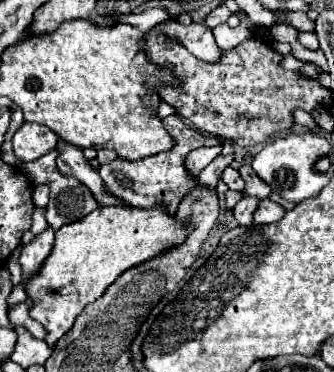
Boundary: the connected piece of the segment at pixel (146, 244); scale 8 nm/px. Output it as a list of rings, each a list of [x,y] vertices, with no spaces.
[[[97,207],[87,217],[63,225],[55,233],[55,243],[31,281],[23,283],[29,297],[29,313],[47,331],[47,343],[53,345],[73,325],[75,317],[87,303],[99,299],[105,289],[129,267],[135,267],[169,247],[185,241],[189,229],[169,217],[165,209],[137,209],[137,207]]]

